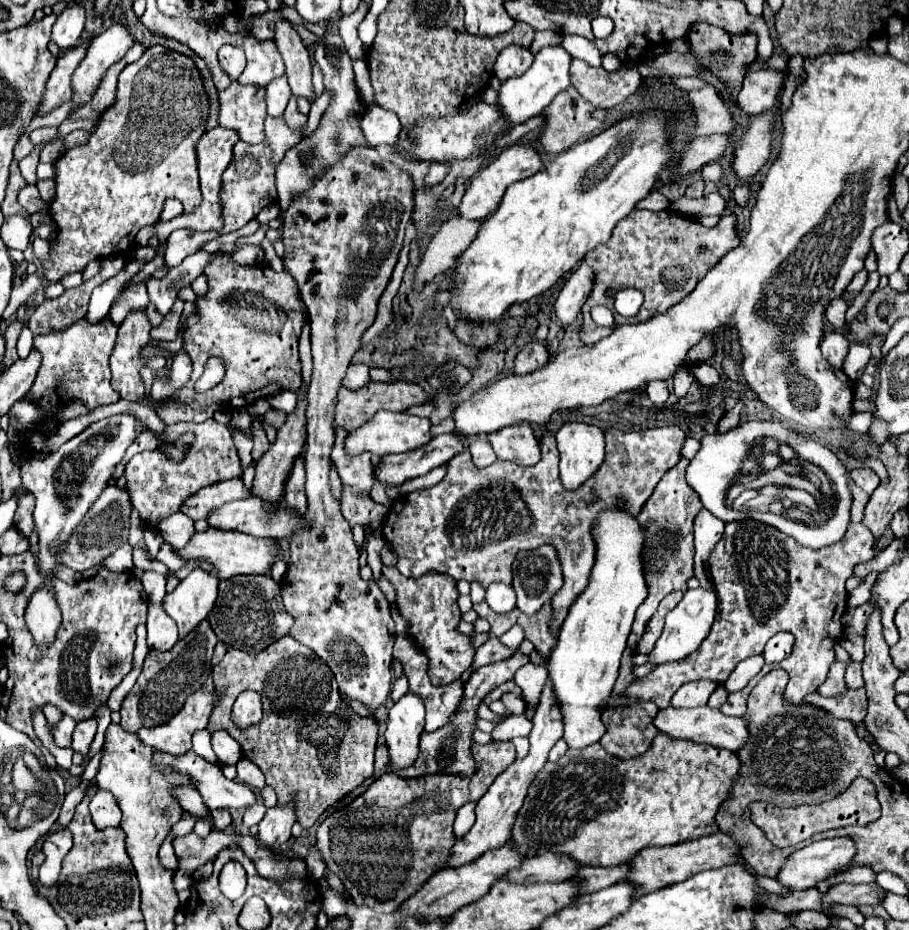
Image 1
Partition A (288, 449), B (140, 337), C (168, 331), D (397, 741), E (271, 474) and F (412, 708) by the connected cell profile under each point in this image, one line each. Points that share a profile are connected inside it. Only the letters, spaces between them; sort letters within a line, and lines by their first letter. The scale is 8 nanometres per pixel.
A E
B
C
D F

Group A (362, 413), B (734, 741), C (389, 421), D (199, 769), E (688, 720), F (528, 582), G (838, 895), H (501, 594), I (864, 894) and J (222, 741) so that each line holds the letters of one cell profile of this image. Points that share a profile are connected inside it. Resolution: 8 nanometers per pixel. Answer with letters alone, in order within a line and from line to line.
A
B E
C
D
F
G I
H
J

